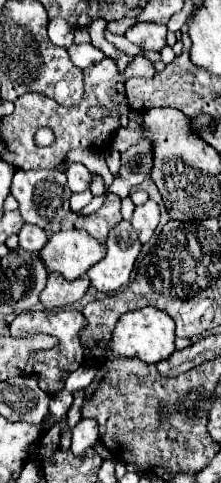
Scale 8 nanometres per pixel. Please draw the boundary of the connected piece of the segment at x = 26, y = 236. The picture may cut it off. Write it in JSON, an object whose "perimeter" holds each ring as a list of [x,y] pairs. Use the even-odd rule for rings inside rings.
{"perimeter":[[[22,225],[22,229],[18,231],[18,237],[20,237],[20,247],[24,251],[40,251],[48,241],[46,233],[36,225]]]}

